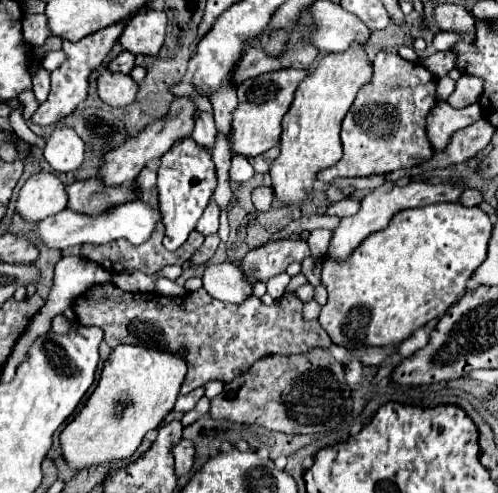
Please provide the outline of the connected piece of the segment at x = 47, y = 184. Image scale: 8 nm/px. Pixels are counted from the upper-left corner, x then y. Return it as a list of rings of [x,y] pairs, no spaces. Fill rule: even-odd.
[[[39,172],[31,176],[19,194],[17,214],[25,220],[43,220],[61,212],[67,206],[65,184],[51,172]]]

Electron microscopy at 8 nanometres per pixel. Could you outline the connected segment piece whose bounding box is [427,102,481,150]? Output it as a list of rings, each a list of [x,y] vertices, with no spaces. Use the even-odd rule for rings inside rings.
[[[439,102],[427,118],[427,134],[433,148],[445,150],[447,142],[451,140],[451,134],[455,134],[465,126],[471,126],[479,118],[481,118],[479,104],[471,104],[467,108],[457,110],[457,108],[451,108],[447,102]]]

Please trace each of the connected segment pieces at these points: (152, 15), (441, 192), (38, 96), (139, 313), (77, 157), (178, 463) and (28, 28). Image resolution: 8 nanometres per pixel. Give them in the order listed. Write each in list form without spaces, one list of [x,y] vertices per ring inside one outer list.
[[[141,10],[129,20],[119,42],[131,54],[155,56],[155,54],[159,54],[159,50],[163,46],[165,26],[167,26],[165,12]]]
[[[385,182],[383,186],[379,186],[377,190],[373,190],[371,194],[367,194],[361,200],[361,210],[355,216],[349,218],[341,218],[339,226],[333,230],[333,236],[329,240],[329,248],[327,248],[327,256],[331,260],[347,260],[351,256],[351,252],[373,232],[383,230],[385,226],[389,226],[391,218],[407,208],[419,208],[419,206],[427,206],[427,204],[437,204],[437,202],[457,202],[459,196],[463,192],[461,184],[427,184],[427,182],[409,182],[407,186],[399,188],[393,182]]]
[[[37,58],[37,70],[33,76],[33,94],[35,94],[35,100],[41,104],[49,96],[49,72],[43,70],[39,64],[41,64],[41,58]]]
[[[99,284],[91,286],[79,300],[73,302],[73,312],[83,326],[99,326],[103,330],[103,340],[115,348],[119,344],[137,344],[137,346],[153,346],[153,348],[165,348],[165,350],[177,350],[185,348],[185,358],[189,372],[185,376],[185,382],[181,386],[181,394],[187,394],[211,380],[221,380],[221,382],[231,382],[231,378],[243,374],[249,370],[259,358],[269,356],[269,354],[303,354],[311,348],[325,348],[331,344],[329,334],[319,326],[317,320],[305,322],[301,316],[303,302],[295,294],[283,296],[271,306],[265,306],[257,296],[249,296],[241,304],[227,304],[211,298],[205,288],[185,294],[185,296],[157,296],[157,294],[135,294],[135,292],[125,292],[117,288],[115,284]]]
[[[55,128],[43,152],[55,172],[71,172],[83,164],[85,144],[73,128]]]
[[[181,440],[175,448],[173,448],[173,456],[175,456],[175,472],[177,476],[187,474],[193,468],[195,462],[195,446],[191,440]]]
[[[25,14],[23,16],[23,38],[35,46],[45,44],[45,40],[49,38],[45,14]]]

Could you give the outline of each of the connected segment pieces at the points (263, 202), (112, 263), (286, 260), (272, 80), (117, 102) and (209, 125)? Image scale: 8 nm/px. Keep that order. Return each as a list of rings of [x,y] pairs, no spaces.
[[[257,186],[253,190],[253,204],[259,212],[267,212],[273,202],[273,188],[271,186]]]
[[[159,222],[159,224],[155,226],[151,238],[149,238],[145,244],[133,246],[133,244],[129,244],[127,240],[115,240],[115,242],[101,244],[101,246],[97,246],[97,244],[83,244],[83,246],[81,246],[81,256],[87,258],[87,260],[97,262],[97,264],[103,266],[103,270],[107,270],[109,274],[117,274],[117,272],[121,272],[121,270],[125,270],[125,268],[137,268],[137,270],[141,270],[141,272],[145,272],[145,274],[155,274],[157,270],[161,270],[163,266],[169,266],[169,264],[179,264],[179,266],[181,266],[185,260],[189,260],[189,258],[193,256],[193,252],[195,252],[195,250],[203,244],[203,240],[205,240],[203,234],[199,234],[199,232],[193,230],[193,232],[189,234],[187,242],[185,242],[179,250],[169,252],[169,250],[165,250],[163,244],[161,244],[164,233],[164,224]]]
[[[285,238],[259,246],[247,252],[239,268],[249,278],[249,282],[267,282],[271,276],[285,272],[291,262],[303,262],[309,256],[309,246],[301,238]]]
[[[285,68],[245,80],[237,88],[239,106],[233,112],[233,150],[241,156],[259,156],[279,144],[281,120],[289,110],[299,82],[307,76],[303,68]]]
[[[111,70],[101,72],[101,76],[97,80],[97,86],[99,86],[101,100],[105,104],[113,106],[113,108],[121,108],[121,106],[131,104],[135,100],[137,88],[139,88],[131,76],[111,72]]]
[[[201,112],[197,114],[197,120],[195,120],[195,130],[191,134],[191,138],[205,150],[211,150],[215,146],[215,122],[213,122],[213,114],[207,114],[207,112]]]

